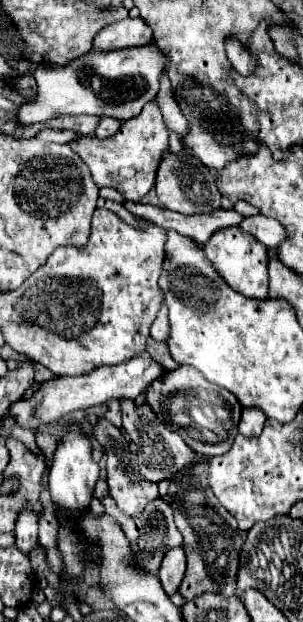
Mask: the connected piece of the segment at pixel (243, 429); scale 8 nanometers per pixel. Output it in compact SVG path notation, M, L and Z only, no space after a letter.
M244 408L238 430L244 436L258 436L264 428L264 422L266 422L264 412L260 412L258 408Z

